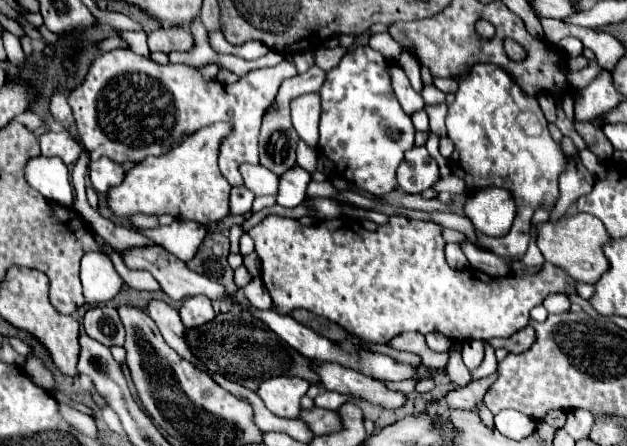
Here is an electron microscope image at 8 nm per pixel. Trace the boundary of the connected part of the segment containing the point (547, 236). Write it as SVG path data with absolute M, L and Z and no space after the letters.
M574 214L574 216L562 216L556 222L542 222L536 224L536 244L544 258L562 270L566 270L576 282L588 282L596 284L604 272L608 272L608 260L602 252L602 244L610 242L610 236L602 222L596 216L588 214Z

